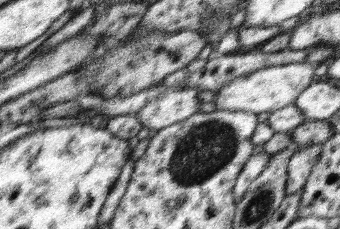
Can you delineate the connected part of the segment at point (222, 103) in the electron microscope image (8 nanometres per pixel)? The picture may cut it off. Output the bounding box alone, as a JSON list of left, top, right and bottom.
[216,62,319,115]

